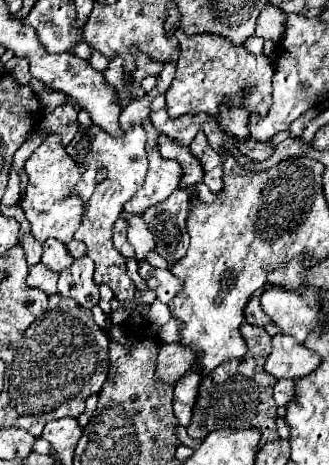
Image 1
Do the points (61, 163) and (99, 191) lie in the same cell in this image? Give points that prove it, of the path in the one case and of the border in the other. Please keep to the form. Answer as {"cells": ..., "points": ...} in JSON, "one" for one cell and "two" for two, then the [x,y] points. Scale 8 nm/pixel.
{"cells":"two","points":[[66,145],[67,154],[83,167],[81,180],[79,180],[74,189],[75,196],[84,200],[85,207],[82,222],[78,225]]}

